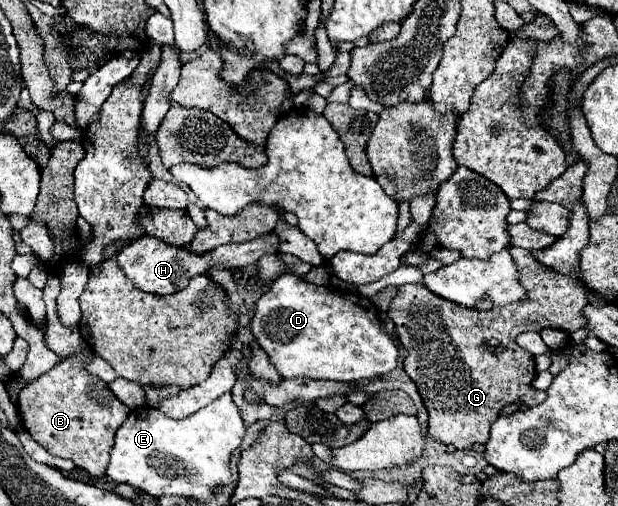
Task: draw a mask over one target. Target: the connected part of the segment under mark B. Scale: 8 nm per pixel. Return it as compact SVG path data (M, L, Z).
M57 363L53 369L43 373L19 393L19 415L23 419L23 427L41 447L57 457L71 459L75 467L87 471L93 477L99 477L107 469L115 431L127 419L129 407L119 403L119 399L115 399L111 391L107 391L107 383L103 383L101 379L91 379L91 375L87 375L87 371L79 367L79 363Z

